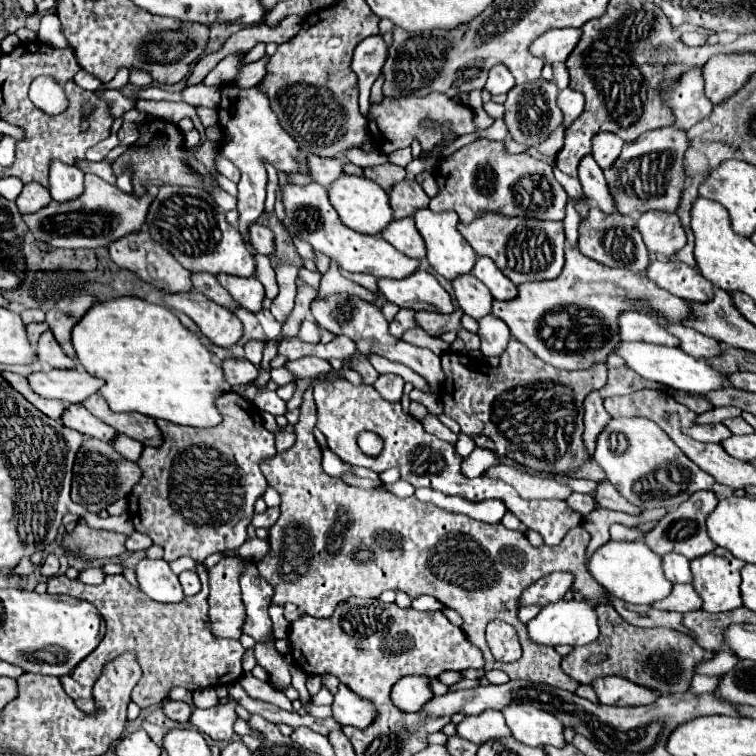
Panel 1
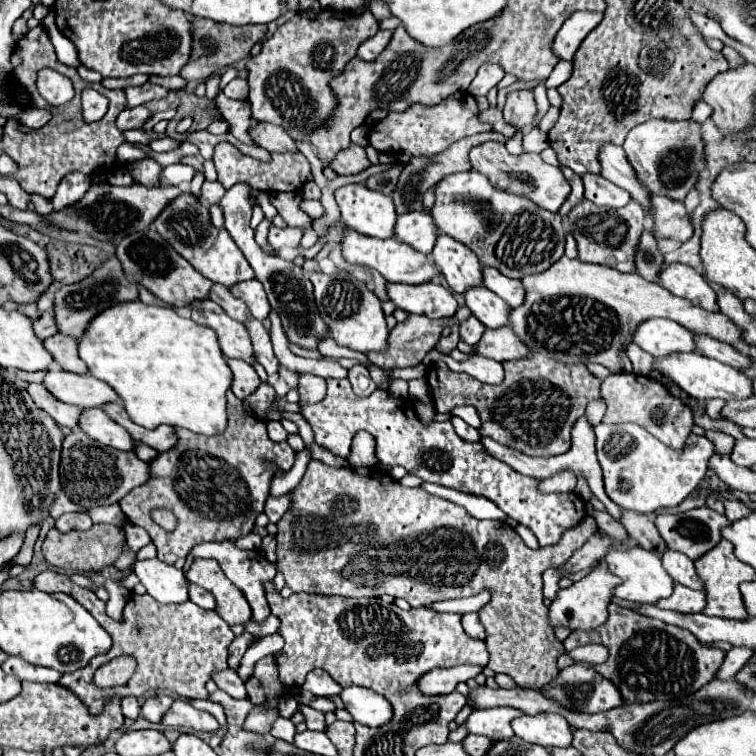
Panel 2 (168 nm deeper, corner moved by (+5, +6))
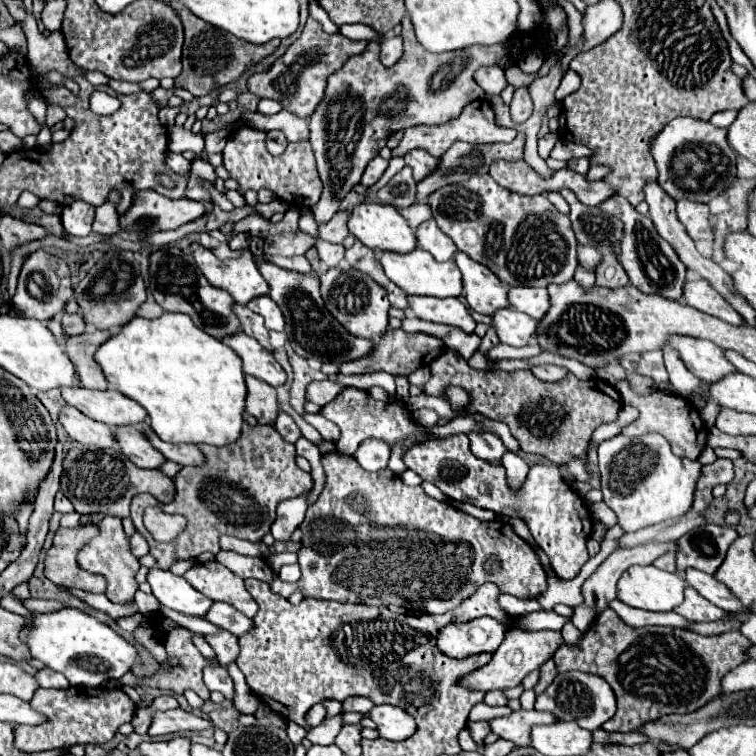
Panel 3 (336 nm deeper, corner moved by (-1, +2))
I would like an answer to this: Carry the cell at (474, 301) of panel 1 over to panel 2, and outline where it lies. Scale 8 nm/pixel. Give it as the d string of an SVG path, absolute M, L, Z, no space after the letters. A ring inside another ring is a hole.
M487 287L469 289L465 293L465 301L467 301L467 307L471 309L471 313L487 329L499 329L499 327L509 325L511 307L501 297L497 297L493 291L489 291Z

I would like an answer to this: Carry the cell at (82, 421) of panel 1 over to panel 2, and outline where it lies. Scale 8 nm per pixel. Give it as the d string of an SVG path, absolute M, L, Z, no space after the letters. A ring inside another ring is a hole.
M87 409L79 421L79 427L95 441L115 447L119 451L133 451L135 441L119 423L115 423L103 409Z

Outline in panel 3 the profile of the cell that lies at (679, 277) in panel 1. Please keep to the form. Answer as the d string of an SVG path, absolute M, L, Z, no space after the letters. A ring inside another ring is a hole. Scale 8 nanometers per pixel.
M685 281L685 289L683 289L683 301L693 307L699 309L707 315L719 317L731 325L743 325L741 315L719 295L715 293L715 289L705 281Z

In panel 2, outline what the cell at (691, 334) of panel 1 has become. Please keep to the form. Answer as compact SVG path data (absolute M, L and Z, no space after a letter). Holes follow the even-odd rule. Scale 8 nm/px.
M695 335L695 341L699 345L699 353L705 355L705 357L711 357L715 361L721 361L725 365L731 365L735 369L747 369L753 365L753 359L735 351L731 345L727 343L721 343L721 341L715 341L707 335Z

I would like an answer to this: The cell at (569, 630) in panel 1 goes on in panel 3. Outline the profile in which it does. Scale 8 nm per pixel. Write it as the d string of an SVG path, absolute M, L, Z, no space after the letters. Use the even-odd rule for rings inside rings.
M675 541L671 543L647 543L631 549L617 549L613 551L597 571L583 583L581 595L583 603L595 611L595 615L603 613L609 607L609 601L617 599L617 579L621 573L635 563L651 565L661 553L675 553Z

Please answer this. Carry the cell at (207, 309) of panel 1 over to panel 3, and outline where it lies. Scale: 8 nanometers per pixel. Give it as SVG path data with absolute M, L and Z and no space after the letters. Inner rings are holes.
M233 333L225 339L221 339L225 345L229 345L243 361L243 371L247 375L253 375L273 387L279 387L285 383L285 371L283 367L273 359L273 355L261 347L253 337L247 333Z

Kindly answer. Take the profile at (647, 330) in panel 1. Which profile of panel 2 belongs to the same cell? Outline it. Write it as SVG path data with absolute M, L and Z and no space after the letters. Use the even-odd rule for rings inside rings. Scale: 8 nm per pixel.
M651 319L639 325L633 343L653 357L667 357L673 353L695 353L695 339L689 329L679 327L671 319Z

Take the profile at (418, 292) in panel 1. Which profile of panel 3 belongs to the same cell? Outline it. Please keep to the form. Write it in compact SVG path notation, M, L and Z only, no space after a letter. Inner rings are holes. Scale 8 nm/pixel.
M409 295L409 309L425 321L431 323L445 323L459 327L467 333L475 331L475 321L469 313L469 309L457 299L457 297L421 297L421 295Z

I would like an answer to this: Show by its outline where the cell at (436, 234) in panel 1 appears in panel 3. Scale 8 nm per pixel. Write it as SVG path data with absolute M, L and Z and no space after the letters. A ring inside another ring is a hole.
M457 251L453 255L463 275L463 295L467 305L483 315L493 315L499 307L509 307L507 287L485 265L473 261L469 255Z

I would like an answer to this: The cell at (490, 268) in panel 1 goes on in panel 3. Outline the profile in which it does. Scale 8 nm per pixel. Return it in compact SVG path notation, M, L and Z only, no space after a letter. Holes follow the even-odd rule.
M509 287L509 305L539 321L549 309L549 295L539 287Z

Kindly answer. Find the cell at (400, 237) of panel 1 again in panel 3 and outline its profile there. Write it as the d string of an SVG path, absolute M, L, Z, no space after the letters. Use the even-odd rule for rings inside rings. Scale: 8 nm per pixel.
M433 219L421 223L415 229L415 237L417 237L417 247L429 251L437 261L449 261L457 251L455 243L435 225Z

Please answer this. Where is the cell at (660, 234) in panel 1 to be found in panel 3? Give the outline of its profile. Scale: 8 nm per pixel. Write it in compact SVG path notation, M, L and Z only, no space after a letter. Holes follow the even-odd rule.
M689 199L677 201L677 217L685 225L685 231L693 241L713 239L713 227L709 223L709 207L703 203L693 203Z

